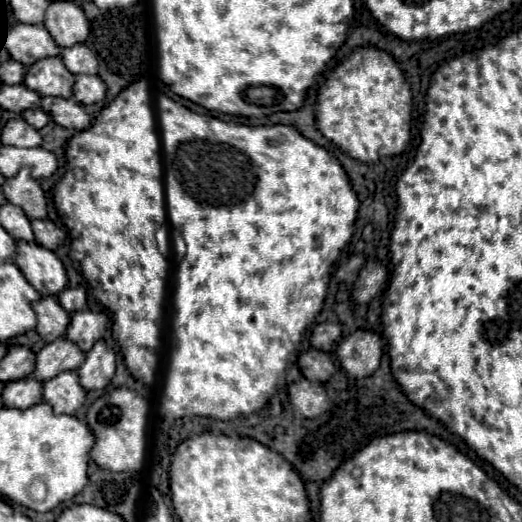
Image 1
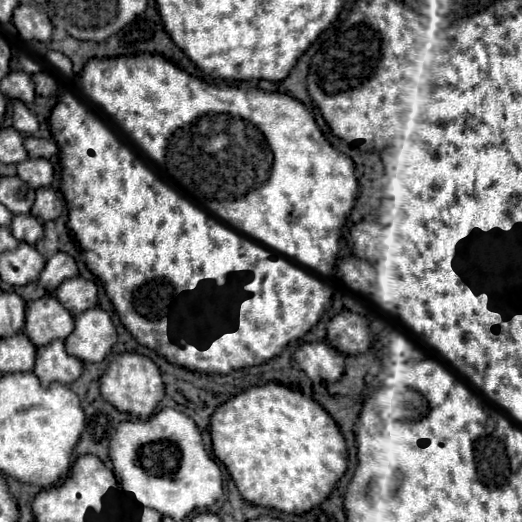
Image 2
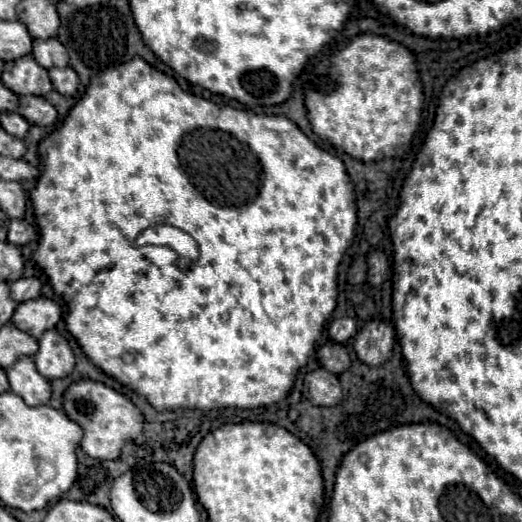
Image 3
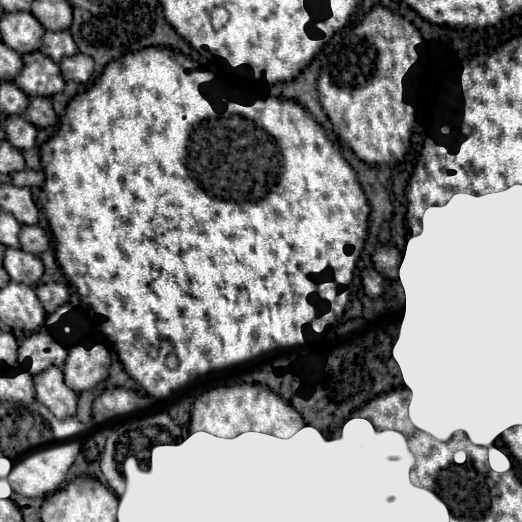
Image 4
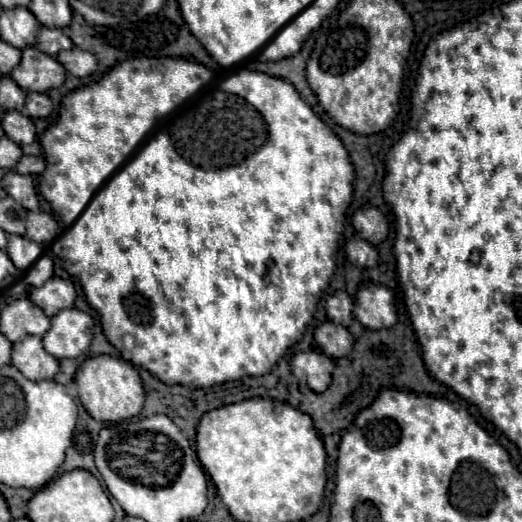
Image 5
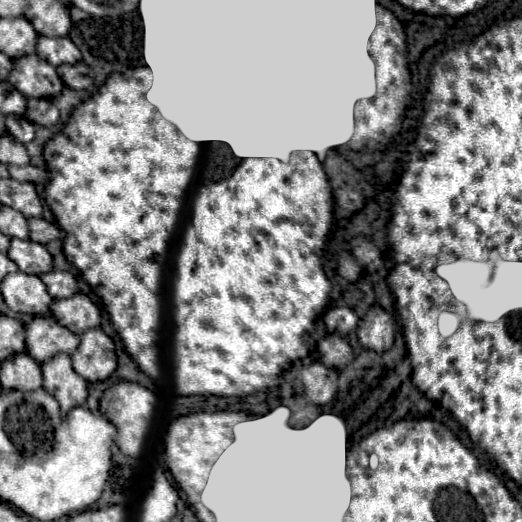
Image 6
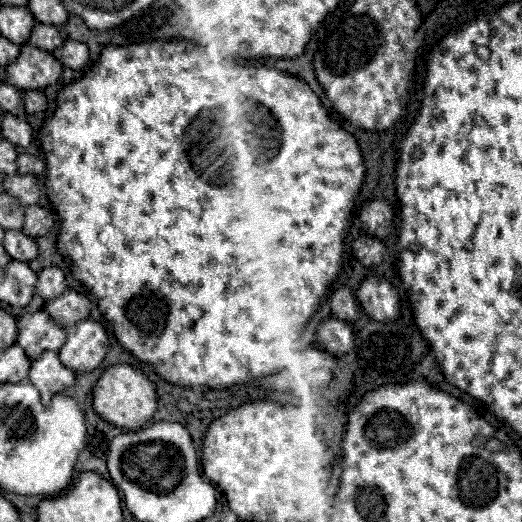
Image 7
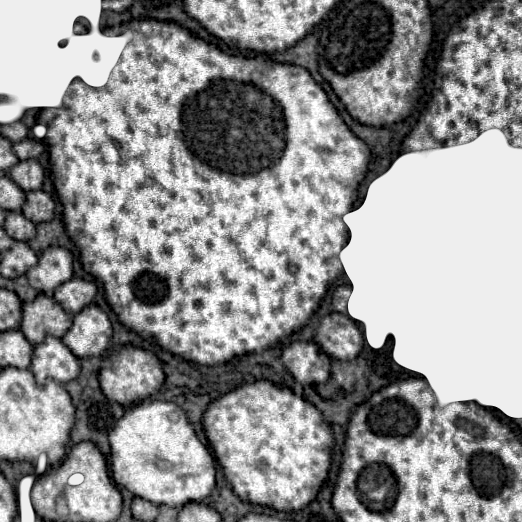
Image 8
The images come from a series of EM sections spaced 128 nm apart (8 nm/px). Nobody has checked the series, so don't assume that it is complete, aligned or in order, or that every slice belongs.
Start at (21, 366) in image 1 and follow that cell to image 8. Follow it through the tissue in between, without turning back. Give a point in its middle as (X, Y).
(1, 310)

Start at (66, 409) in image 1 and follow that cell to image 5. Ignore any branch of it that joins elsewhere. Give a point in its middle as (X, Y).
(29, 358)

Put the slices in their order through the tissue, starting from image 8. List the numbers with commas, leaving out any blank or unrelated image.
8, 2, 7, 5, 4, 6, 3, 1

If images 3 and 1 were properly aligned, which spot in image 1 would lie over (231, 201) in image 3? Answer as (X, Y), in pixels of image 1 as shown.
(224, 197)

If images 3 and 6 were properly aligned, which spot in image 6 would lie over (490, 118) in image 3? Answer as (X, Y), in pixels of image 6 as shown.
(487, 116)

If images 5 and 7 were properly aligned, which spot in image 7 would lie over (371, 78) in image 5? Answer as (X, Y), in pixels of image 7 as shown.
(376, 80)

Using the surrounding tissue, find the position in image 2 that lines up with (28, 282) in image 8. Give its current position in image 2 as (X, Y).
(36, 278)

